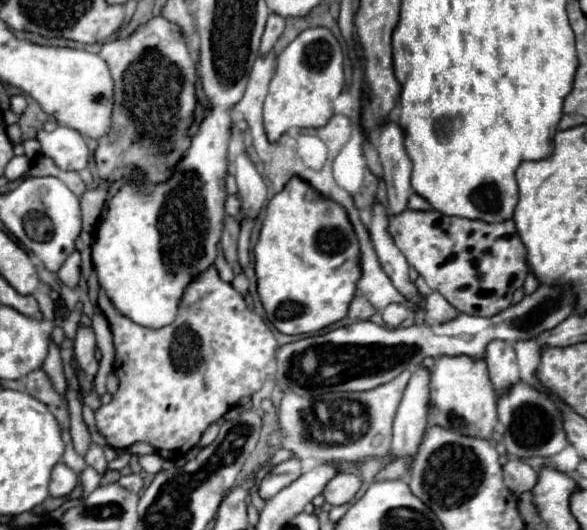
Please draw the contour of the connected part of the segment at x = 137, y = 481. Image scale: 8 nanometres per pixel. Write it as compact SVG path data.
M126 475L126 477L120 477L120 481L118 481L122 487L126 487L126 489L130 489L130 491L136 491L136 493L140 493L142 489L144 489L144 479L140 477L140 475Z

